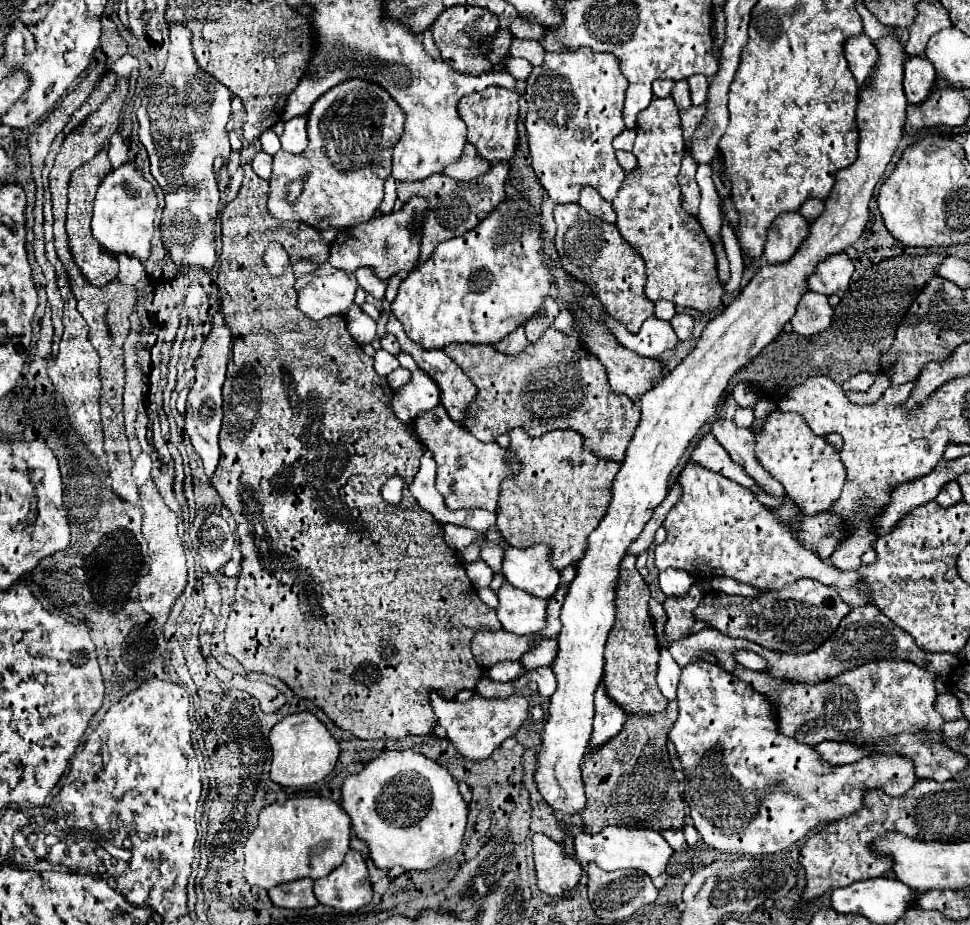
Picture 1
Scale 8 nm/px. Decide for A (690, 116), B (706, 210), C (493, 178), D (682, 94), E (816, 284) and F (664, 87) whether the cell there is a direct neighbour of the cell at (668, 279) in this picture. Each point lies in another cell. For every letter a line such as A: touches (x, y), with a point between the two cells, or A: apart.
A: touches (681, 127)
B: touches (711, 250)
C: apart
D: touches (675, 103)
E: apart
F: touches (661, 97)

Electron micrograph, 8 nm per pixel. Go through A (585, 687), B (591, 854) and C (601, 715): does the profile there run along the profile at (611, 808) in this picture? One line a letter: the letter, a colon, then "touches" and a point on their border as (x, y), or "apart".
A: touches (583, 783)
B: touches (622, 825)
C: touches (612, 738)

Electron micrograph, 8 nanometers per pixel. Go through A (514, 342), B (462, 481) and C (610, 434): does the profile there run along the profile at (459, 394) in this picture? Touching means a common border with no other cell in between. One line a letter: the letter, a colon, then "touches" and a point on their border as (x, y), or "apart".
A: apart
B: touches (448, 414)
C: touches (468, 377)

